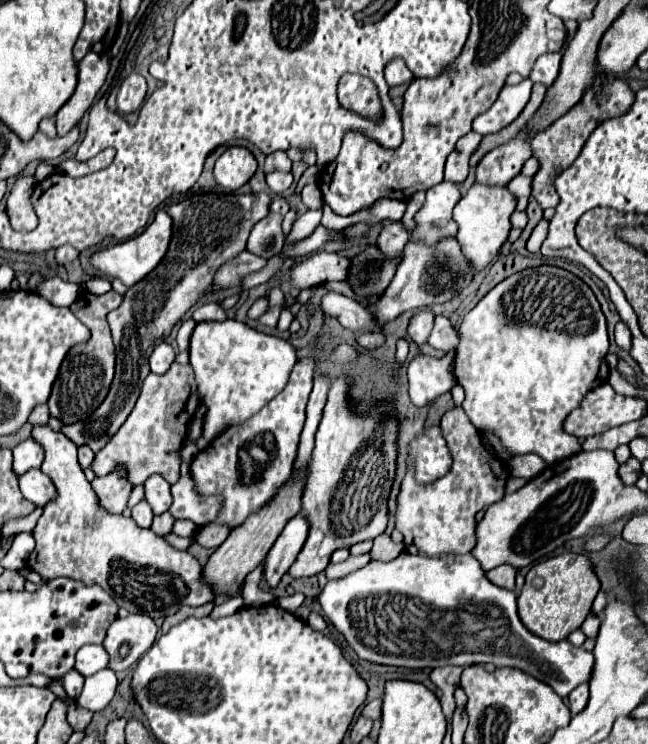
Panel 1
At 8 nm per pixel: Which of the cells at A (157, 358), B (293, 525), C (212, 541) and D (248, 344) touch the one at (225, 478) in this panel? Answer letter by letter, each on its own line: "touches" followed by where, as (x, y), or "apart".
A: apart
B: apart
C: touches (223, 524)
D: touches (260, 409)

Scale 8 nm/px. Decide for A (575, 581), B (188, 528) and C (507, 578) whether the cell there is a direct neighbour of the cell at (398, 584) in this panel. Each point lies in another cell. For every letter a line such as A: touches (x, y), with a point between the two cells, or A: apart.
A: touches (531, 631)
B: apart
C: touches (496, 585)

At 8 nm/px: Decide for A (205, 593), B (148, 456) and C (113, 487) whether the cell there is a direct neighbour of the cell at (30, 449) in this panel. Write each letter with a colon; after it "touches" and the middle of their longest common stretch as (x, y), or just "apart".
A: touches (41, 447)
B: apart
C: apart

